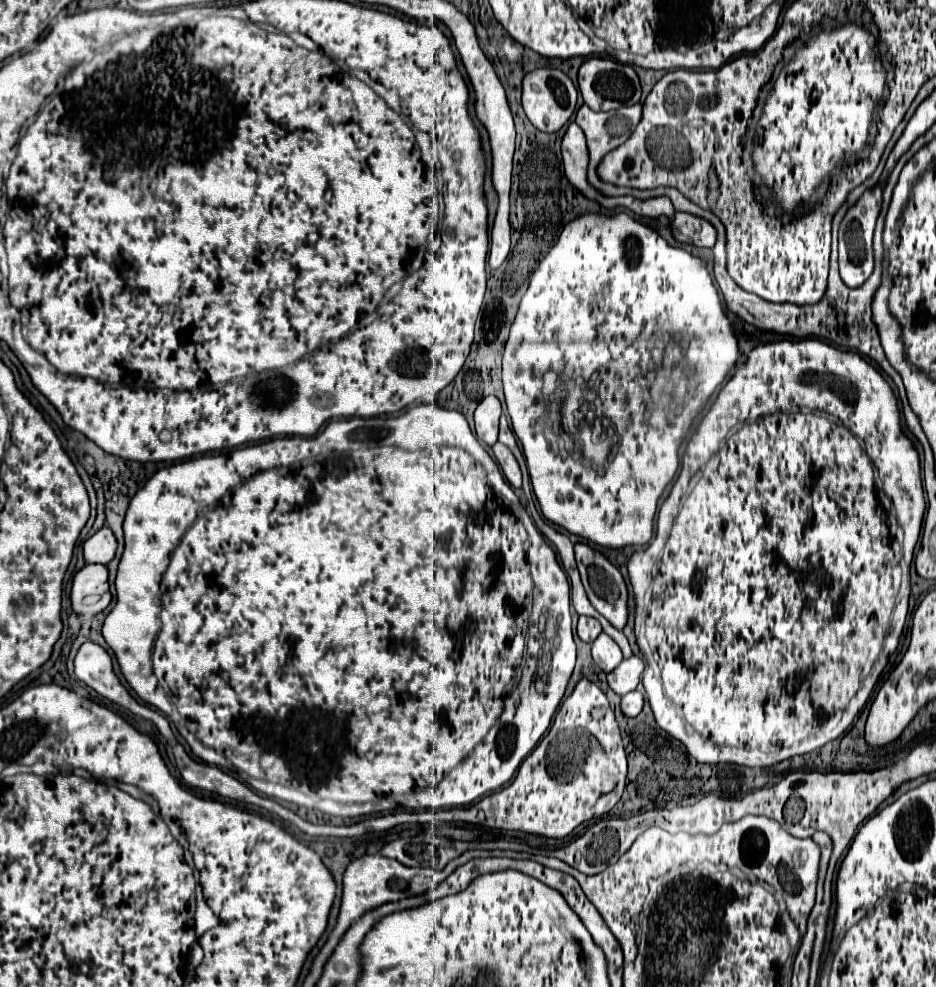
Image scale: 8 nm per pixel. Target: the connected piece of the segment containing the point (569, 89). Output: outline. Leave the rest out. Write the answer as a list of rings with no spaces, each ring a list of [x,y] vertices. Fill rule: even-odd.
[[[537,68],[523,78],[523,110],[541,132],[557,132],[577,110],[577,90],[567,74],[555,68]]]

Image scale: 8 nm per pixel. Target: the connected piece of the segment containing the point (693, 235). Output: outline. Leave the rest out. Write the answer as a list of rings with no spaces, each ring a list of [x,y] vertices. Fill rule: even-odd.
[[[675,212],[669,228],[675,242],[679,244],[689,244],[699,248],[711,248],[715,244],[715,228],[699,216],[687,212]]]

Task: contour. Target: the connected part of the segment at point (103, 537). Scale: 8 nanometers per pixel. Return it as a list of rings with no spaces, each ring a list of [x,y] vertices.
[[[103,526],[99,532],[95,532],[85,544],[83,544],[83,556],[85,556],[85,564],[109,564],[115,556],[117,550],[117,542],[113,532]]]

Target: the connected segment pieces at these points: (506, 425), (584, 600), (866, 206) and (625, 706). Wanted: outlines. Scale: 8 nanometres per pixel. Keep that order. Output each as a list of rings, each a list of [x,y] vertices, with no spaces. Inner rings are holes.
[[[502,414],[499,422],[499,442],[505,444],[513,454],[519,463],[522,472],[522,487],[532,487],[530,476],[527,469],[527,458],[523,454],[523,445],[519,442],[513,426],[511,426],[511,416]]]
[[[571,564],[571,566],[567,568],[567,574],[569,574],[569,580],[571,580],[571,604],[573,604],[575,612],[599,620],[601,614],[591,606],[591,602],[589,602],[589,598],[587,598],[587,594],[585,594],[585,588],[583,588],[583,584],[581,584],[581,578],[579,578],[579,572],[577,572],[575,564]]]
[[[873,190],[865,192],[859,202],[849,208],[839,228],[839,270],[841,278],[849,288],[861,286],[873,272],[873,232],[881,212],[881,196],[873,196]]]
[[[629,692],[621,698],[621,712],[629,718],[635,718],[643,710],[643,696],[639,692]]]

